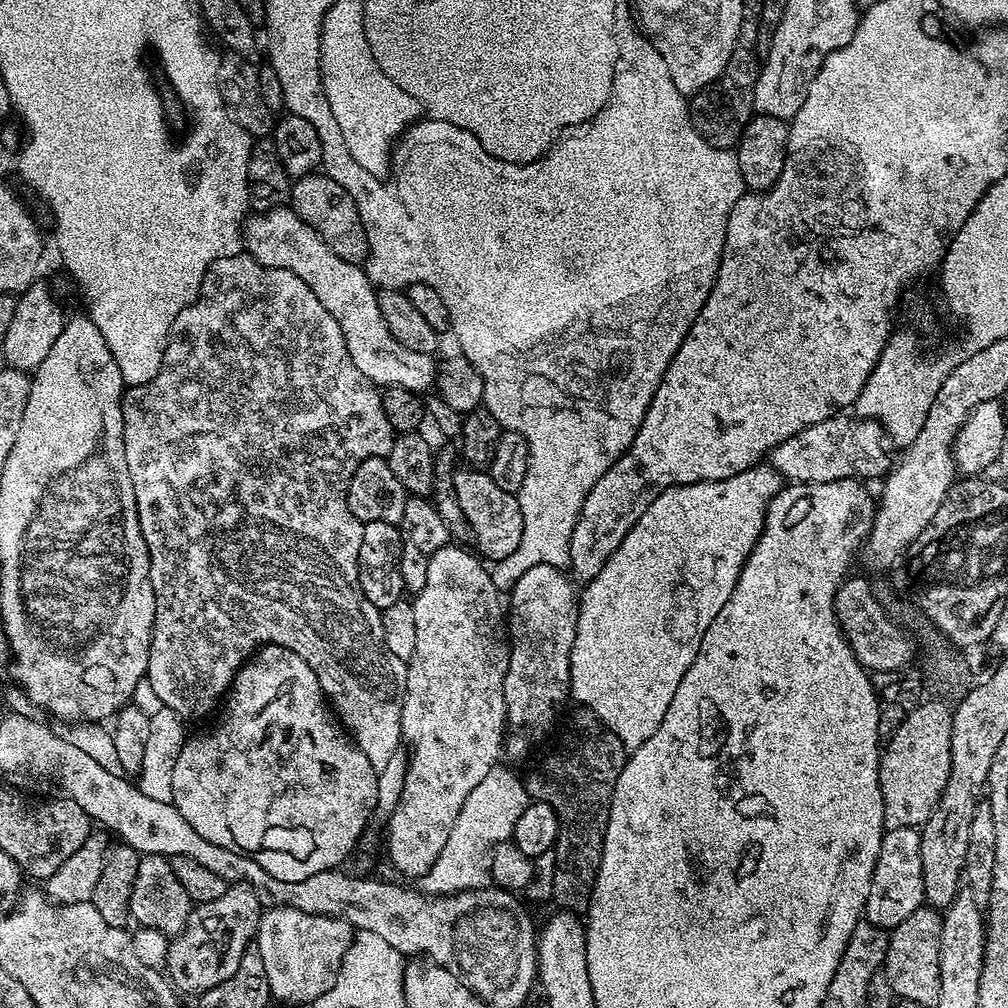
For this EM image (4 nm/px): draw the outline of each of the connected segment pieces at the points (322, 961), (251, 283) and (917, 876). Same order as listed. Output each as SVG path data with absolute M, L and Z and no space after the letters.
M277 904L269 909L260 917L254 947L262 954L262 966L266 966L271 999L305 1002L318 999L334 982L354 935L352 925L334 916L303 912L289 904Z
M247 254L218 258L213 264L209 265L206 270L206 274L202 278L200 293L196 295L194 302L190 302L190 306L186 306L174 320L168 340L165 342L161 368L155 374L154 378L150 378L150 382L131 385L131 387L125 391L120 405L122 406L122 426L124 427L124 445L126 446L126 470L130 470L130 482L134 486L134 502L138 510L138 522L142 530L142 538L146 538L146 550L150 554L150 574L148 577L154 586L154 606L156 609L154 610L154 622L152 623L152 641L150 642L146 677L151 686L154 686L157 701L159 701L163 707L174 710L174 714L179 716L181 721L189 722L188 720L196 720L199 716L204 716L207 712L214 711L216 703L218 703L218 708L222 697L231 689L232 680L236 676L236 671L246 663L257 649L265 644L286 646L286 650L294 650L294 654L298 654L298 658L302 658L302 662L306 662L306 666L310 666L312 675L318 678L320 688L324 691L329 705L334 709L341 725L350 733L353 742L358 746L358 750L362 750L362 754L366 754L367 760L370 761L377 770L384 768L386 762L390 762L390 758L398 751L402 744L400 734L400 705L404 699L404 683L406 682L408 666L405 660L398 658L398 654L390 654L390 650L386 646L384 635L382 634L382 624L380 622L381 609L375 608L374 605L364 597L360 589L356 570L356 559L358 558L358 550L362 546L364 525L361 524L358 518L354 518L354 514L348 505L348 479L354 474L356 467L366 458L370 458L371 456L387 457L394 439L394 431L390 422L387 421L386 414L383 413L381 393L378 391L377 385L370 383L366 378L366 374L362 374L362 370L358 370L358 366L354 366L354 362L346 350L342 332L338 330L338 322L328 313L326 306L322 306L322 302L318 302L314 290L310 290L310 286L306 286L306 282L302 282L302 278L298 278L298 274L294 274L290 270L262 266L254 257Z
M890 828L885 831L882 844L877 852L876 864L873 866L869 880L869 890L864 902L863 919L874 926L891 930L904 921L909 914L914 914L924 904L924 883L922 882L922 856L920 854L920 833L914 828Z

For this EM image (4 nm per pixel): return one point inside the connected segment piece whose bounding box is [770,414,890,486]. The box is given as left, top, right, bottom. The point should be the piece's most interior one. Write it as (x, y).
(824, 451)

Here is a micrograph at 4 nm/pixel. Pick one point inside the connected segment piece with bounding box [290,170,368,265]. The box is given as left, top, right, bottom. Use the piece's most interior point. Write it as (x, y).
(332, 212)

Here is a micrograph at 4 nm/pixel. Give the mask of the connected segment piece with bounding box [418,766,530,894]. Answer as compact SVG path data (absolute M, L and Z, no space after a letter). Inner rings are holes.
M503 766L492 768L490 774L486 774L486 778L466 794L466 802L460 811L460 820L464 822L457 822L450 830L450 838L446 846L442 846L439 858L428 872L419 877L419 887L429 894L481 887L486 880L486 857L490 849L511 837L513 821L528 808L529 803L523 779ZM468 819L476 820L476 824L464 824Z

